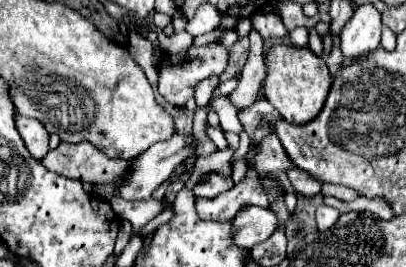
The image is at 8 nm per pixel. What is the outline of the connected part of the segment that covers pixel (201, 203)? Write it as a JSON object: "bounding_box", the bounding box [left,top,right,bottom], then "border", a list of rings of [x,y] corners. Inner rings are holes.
{"bounding_box":[197,167,269,221],"border":[[[249,167],[243,181],[233,185],[233,189],[217,195],[215,199],[205,199],[205,197],[197,199],[199,217],[213,221],[229,221],[245,205],[269,207],[269,197],[259,181],[261,181],[259,173],[253,167]]]}

